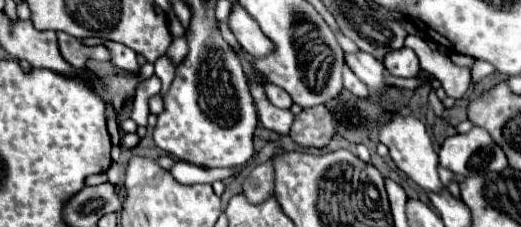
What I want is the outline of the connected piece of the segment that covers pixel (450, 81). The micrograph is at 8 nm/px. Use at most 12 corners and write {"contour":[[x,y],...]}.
{"contour":[[418,35],[406,39],[420,69],[440,81],[448,97],[462,99],[472,83],[468,67],[430,49]]}

